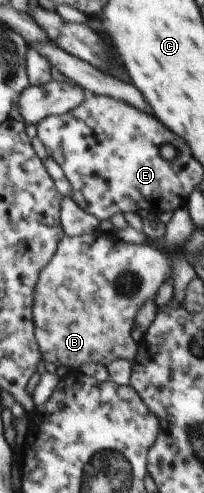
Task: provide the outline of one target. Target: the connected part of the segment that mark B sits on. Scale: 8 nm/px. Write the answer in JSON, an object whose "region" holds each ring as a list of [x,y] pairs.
{"region":[[[101,230],[93,231],[91,234],[76,236],[76,237],[63,237],[58,244],[57,250],[49,264],[41,271],[39,280],[35,285],[34,290],[34,303],[32,308],[32,318],[34,320],[35,336],[37,344],[42,354],[42,358],[47,362],[53,362],[58,368],[59,366],[66,366],[70,372],[79,371],[79,367],[87,362],[103,364],[107,366],[114,360],[125,359],[129,362],[135,361],[138,351],[138,343],[133,340],[131,336],[132,328],[139,310],[139,307],[148,299],[155,298],[159,290],[159,286],[165,282],[165,279],[172,276],[172,262],[171,259],[157,247],[149,245],[147,242],[141,244],[126,243],[116,236],[116,233],[105,232]]]}

